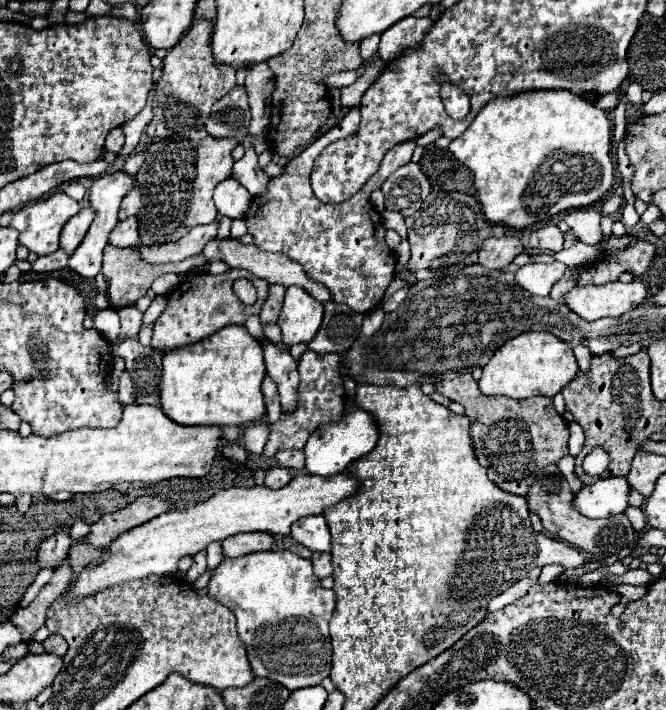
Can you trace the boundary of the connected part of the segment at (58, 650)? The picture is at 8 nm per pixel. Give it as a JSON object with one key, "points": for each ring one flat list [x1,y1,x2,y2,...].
{"points":[[56,633,48,635,48,639,46,639,42,645,44,645,44,651,46,651,46,653,58,655,58,657,62,657,62,655,66,653,66,649,68,649,66,639,64,639,62,635,56,635]]}

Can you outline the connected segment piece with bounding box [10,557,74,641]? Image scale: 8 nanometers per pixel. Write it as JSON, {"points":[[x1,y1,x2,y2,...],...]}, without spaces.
{"points":[[66,557,60,563,60,569,56,569,56,573,50,579,50,583,38,593,38,597,24,611,22,611,22,607,18,607,14,611,14,615,10,617,10,621,16,623,24,631,24,635,28,635,28,639,24,639,24,641,30,641,32,633,38,627,44,625,44,621,46,621,46,609,54,603,54,599,58,599,58,595,62,595,62,591,66,591,72,573,74,571,70,567,70,559]]}

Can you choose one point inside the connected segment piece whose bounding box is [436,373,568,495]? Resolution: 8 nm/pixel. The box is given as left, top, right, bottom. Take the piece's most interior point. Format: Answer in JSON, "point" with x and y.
{"point":[514,440]}

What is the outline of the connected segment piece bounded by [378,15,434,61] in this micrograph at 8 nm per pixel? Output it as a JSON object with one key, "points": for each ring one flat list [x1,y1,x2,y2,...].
{"points":[[404,17,400,19,396,25,392,25,388,31,382,33,382,41,380,41,380,57,384,61,394,59,398,53,402,53,402,49,406,47,416,47,416,43,420,43,420,37,424,37,424,33,428,33,428,29,432,27,432,19,430,17]]}

